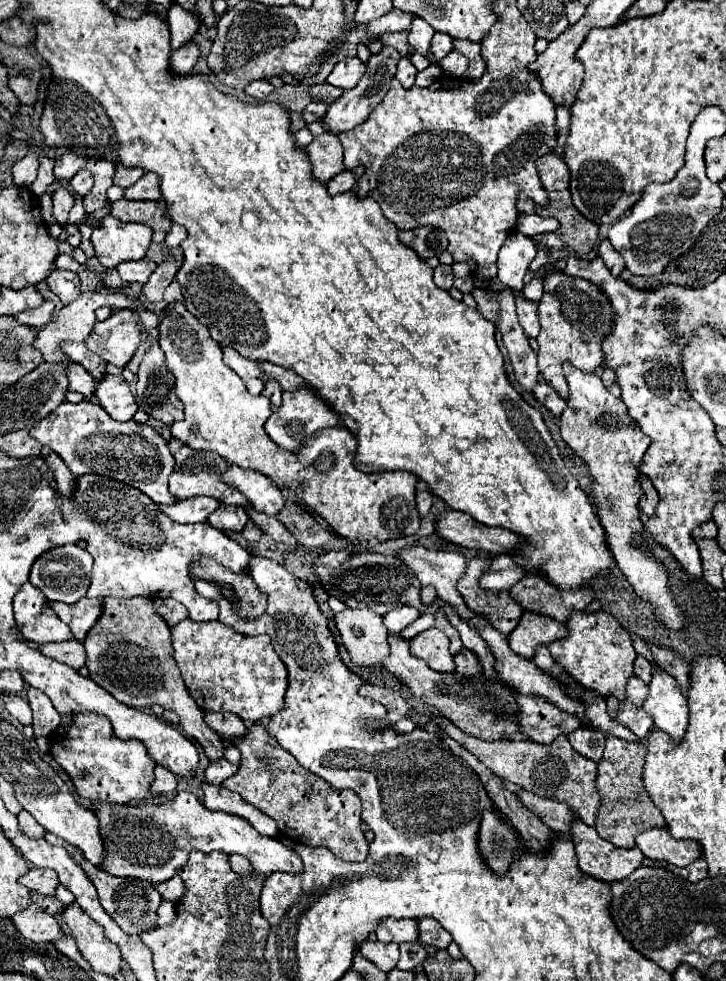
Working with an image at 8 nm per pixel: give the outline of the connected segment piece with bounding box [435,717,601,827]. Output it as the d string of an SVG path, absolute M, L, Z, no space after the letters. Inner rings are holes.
M435 717L437 727L451 739L455 739L459 745L463 745L467 751L471 751L485 767L489 767L495 775L501 779L507 779L521 789L533 791L535 795L563 801L569 805L569 809L589 827L593 827L597 809L599 809L599 793L595 789L595 775L597 775L597 763L581 757L577 751L571 749L565 735L557 737L551 745L539 745L531 741L483 741L479 737L467 735L461 729L457 729L449 719Z

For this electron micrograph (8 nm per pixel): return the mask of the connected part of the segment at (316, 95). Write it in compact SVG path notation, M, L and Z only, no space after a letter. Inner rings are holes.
M319 83L309 87L309 95L313 97L313 101L323 101L325 105L333 103L341 93L343 93L341 89L333 89L329 83Z

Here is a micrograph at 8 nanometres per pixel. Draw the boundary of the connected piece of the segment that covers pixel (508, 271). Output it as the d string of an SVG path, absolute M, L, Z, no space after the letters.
M511 233L509 241L501 247L499 259L497 259L497 279L515 291L521 291L525 285L525 273L529 269L529 263L533 261L537 253L537 245L531 237L521 235L521 233Z

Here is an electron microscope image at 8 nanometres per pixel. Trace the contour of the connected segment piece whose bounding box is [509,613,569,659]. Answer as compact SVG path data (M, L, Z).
M523 613L517 629L509 635L509 647L515 655L523 659L533 659L539 645L551 645L557 639L567 637L569 631L549 617L537 617L535 613Z

